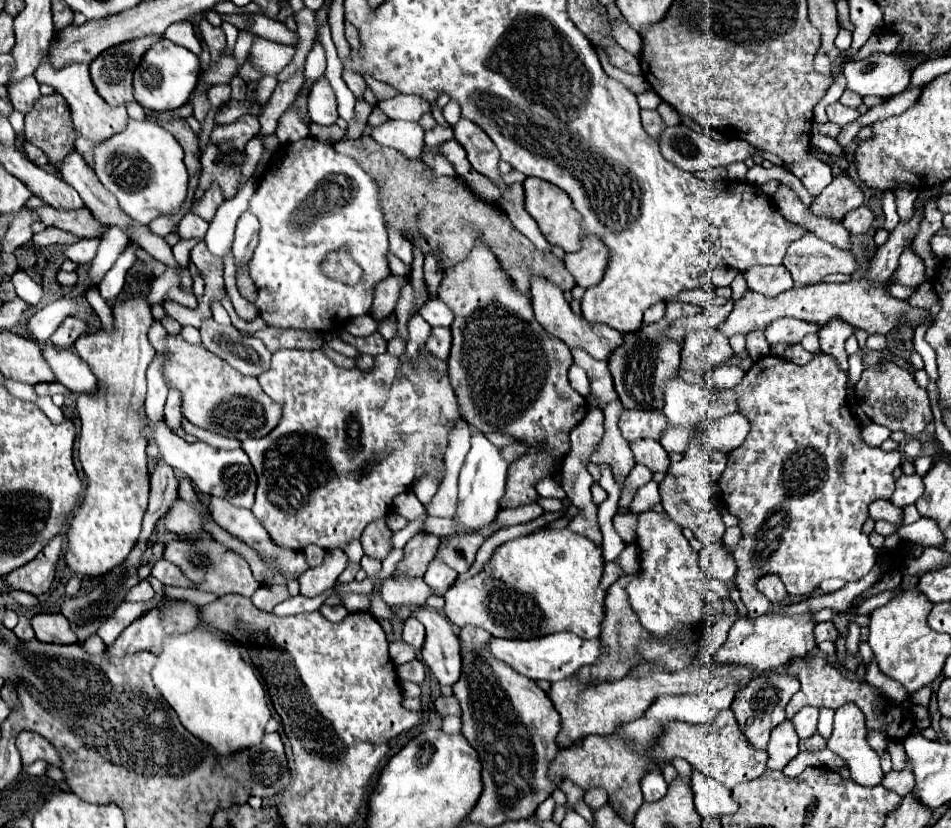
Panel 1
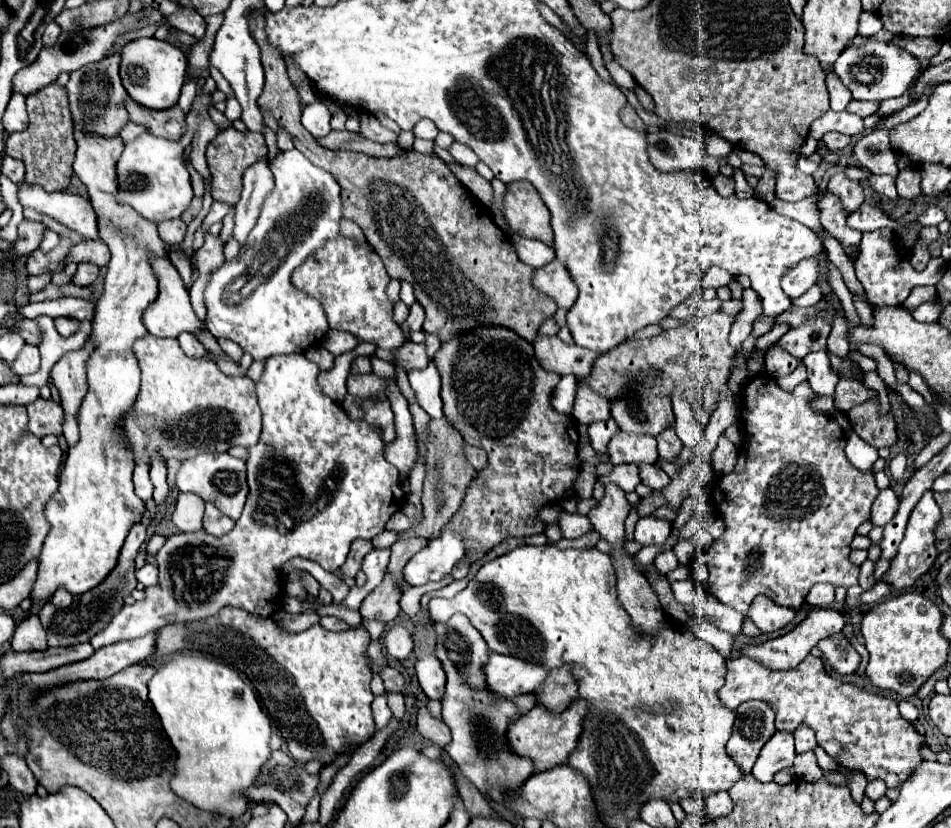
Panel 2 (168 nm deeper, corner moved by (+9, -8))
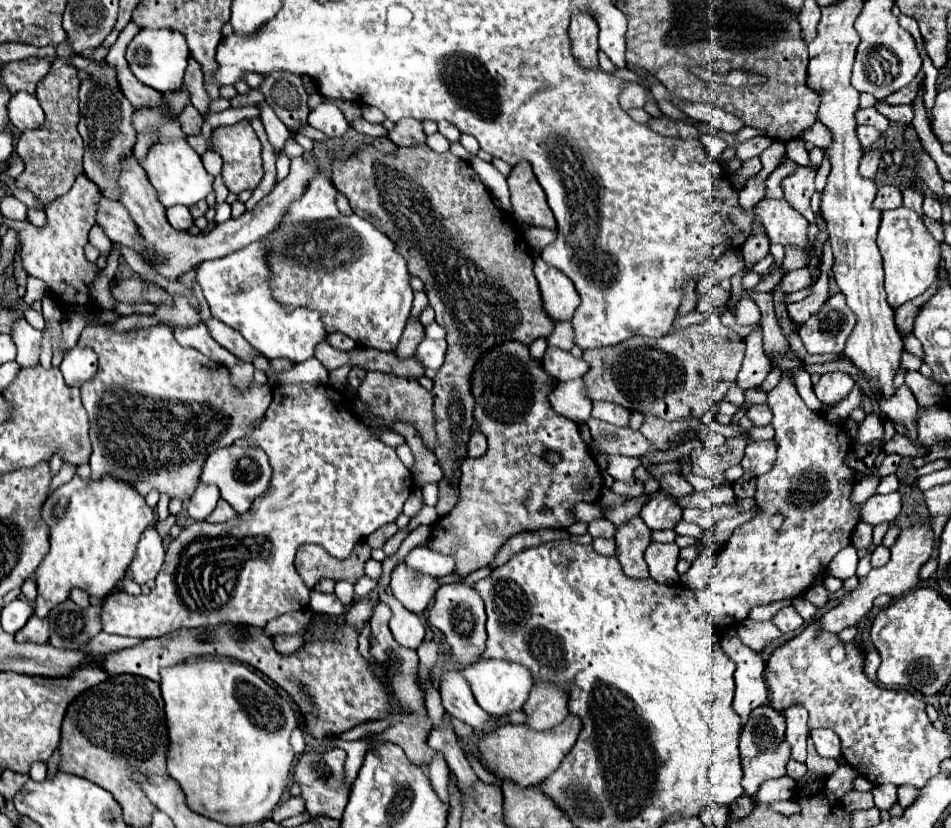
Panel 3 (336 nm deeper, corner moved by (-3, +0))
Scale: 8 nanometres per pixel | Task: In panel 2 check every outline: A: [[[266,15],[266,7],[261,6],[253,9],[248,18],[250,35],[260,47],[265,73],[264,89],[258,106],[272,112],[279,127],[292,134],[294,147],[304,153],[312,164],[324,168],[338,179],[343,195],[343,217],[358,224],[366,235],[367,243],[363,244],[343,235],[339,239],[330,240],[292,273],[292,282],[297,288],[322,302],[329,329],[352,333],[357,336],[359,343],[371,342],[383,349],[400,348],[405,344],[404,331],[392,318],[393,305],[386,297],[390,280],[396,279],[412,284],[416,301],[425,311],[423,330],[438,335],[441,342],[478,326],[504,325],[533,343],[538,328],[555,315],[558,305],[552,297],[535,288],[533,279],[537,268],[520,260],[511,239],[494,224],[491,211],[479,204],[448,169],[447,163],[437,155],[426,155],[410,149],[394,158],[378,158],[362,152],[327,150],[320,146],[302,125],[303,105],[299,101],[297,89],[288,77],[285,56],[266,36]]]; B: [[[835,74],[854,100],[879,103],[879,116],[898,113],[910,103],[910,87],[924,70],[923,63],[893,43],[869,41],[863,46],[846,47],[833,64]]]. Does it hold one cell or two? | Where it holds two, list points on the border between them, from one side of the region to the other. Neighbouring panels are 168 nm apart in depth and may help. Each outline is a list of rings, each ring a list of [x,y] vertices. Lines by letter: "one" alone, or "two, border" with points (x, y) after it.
A: two, border (366, 243), (381, 260), (390, 279)
B: two, border (909, 90), (906, 90), (897, 97), (878, 102)

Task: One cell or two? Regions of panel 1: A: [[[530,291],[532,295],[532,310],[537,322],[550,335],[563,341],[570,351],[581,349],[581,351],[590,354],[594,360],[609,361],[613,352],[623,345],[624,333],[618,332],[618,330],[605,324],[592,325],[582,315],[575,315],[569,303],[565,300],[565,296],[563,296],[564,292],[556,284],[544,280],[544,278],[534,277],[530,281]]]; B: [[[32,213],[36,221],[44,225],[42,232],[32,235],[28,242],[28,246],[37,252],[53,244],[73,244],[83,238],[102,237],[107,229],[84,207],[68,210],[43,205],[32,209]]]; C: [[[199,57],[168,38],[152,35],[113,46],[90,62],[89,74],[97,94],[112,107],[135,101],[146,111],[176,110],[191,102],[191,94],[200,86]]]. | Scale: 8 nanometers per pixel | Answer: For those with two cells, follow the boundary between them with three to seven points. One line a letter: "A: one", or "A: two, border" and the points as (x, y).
A: one
B: two, border (44, 227), (59, 227), (80, 238)
C: two, border (161, 37), (145, 52), (134, 68), (132, 87), (135, 100)

